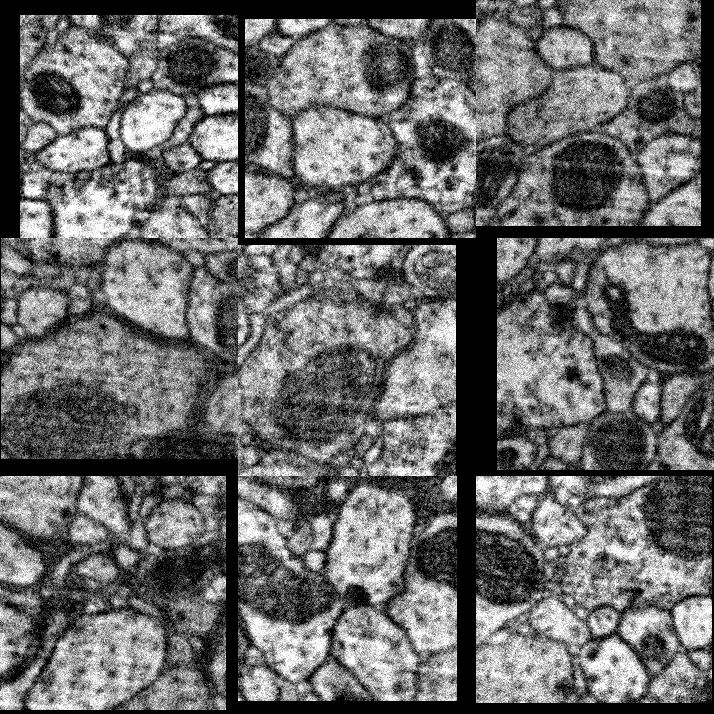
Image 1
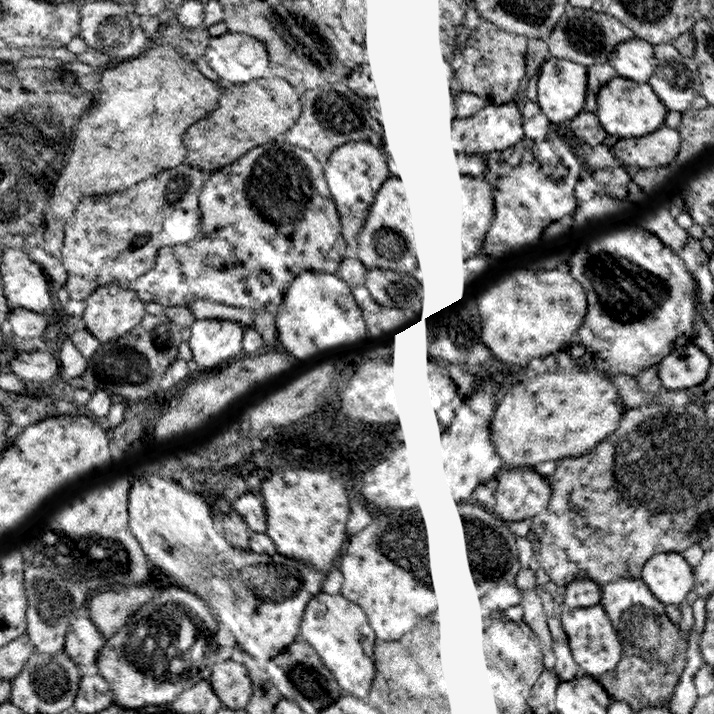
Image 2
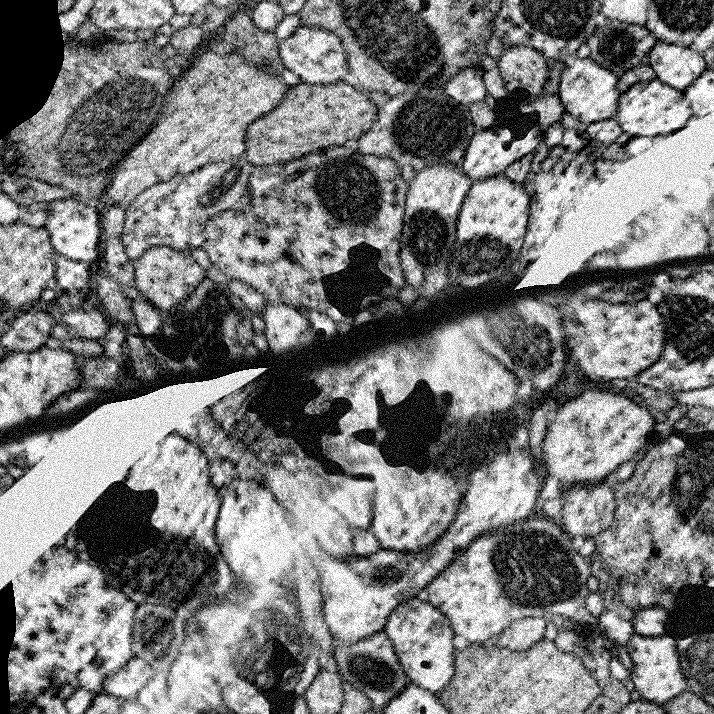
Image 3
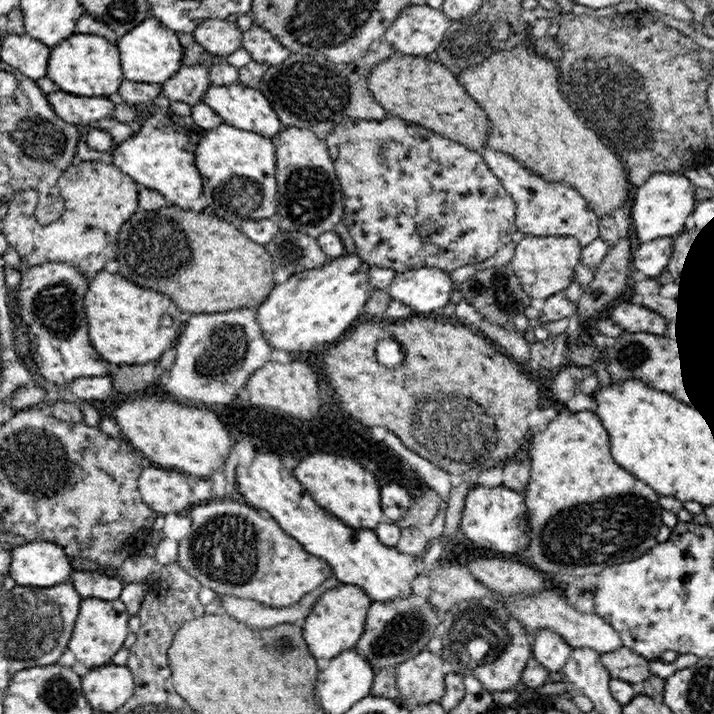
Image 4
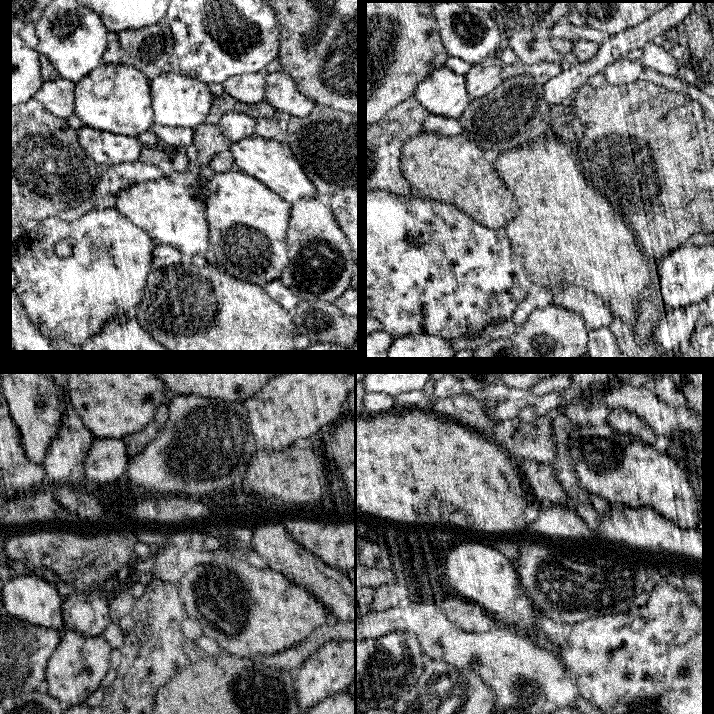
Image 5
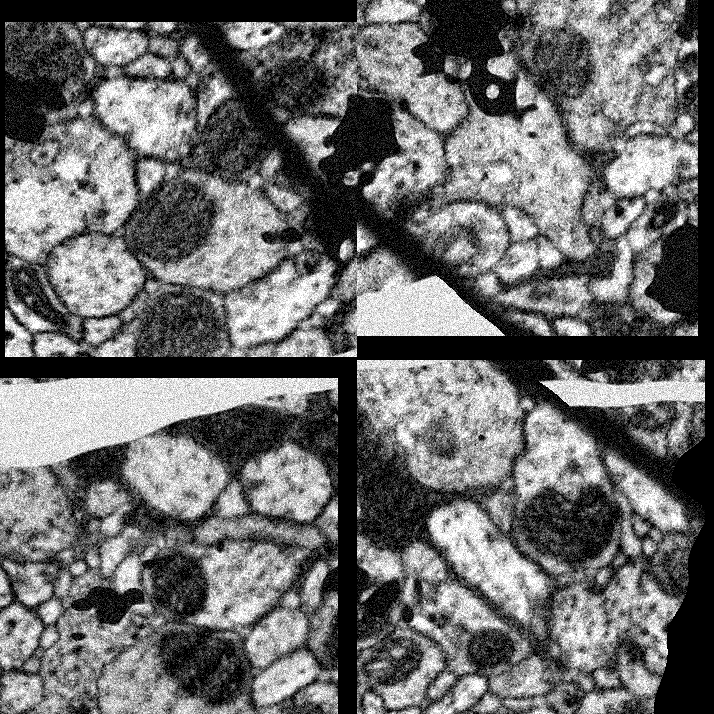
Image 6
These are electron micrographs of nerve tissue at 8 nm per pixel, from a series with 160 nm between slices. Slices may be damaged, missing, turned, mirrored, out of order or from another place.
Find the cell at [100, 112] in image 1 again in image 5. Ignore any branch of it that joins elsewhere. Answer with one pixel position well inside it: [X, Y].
[249, 88]

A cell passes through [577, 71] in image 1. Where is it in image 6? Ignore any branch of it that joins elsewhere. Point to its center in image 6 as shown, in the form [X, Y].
[401, 60]

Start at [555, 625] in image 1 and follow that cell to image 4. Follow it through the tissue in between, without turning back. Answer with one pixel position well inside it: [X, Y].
[253, 614]

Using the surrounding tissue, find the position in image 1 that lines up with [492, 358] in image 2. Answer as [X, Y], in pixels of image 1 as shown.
[310, 189]

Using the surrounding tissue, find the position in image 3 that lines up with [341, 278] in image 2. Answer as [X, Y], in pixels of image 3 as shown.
[414, 297]

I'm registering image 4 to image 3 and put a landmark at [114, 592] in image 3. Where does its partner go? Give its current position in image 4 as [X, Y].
[624, 561]

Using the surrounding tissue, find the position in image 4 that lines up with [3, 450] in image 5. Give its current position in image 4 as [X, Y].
[13, 382]

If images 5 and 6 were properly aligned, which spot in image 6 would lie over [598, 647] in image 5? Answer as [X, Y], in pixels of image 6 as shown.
[564, 607]

